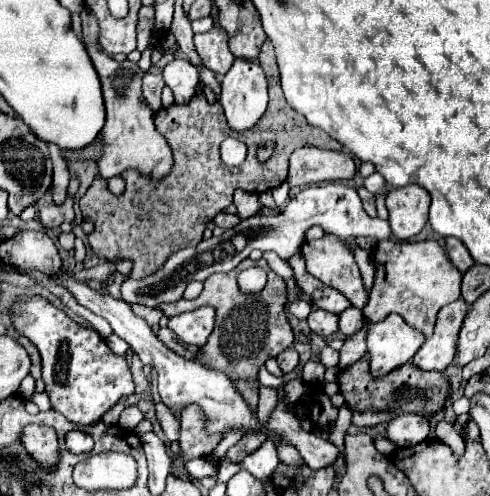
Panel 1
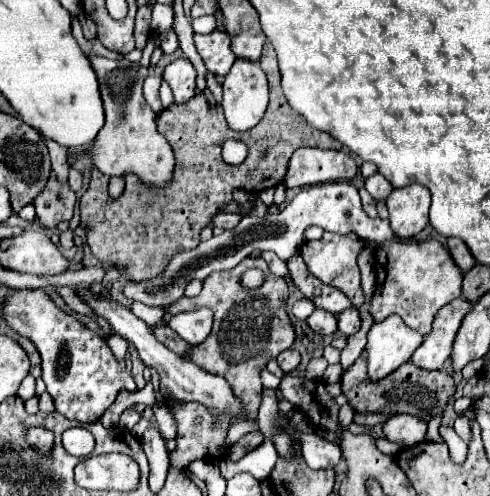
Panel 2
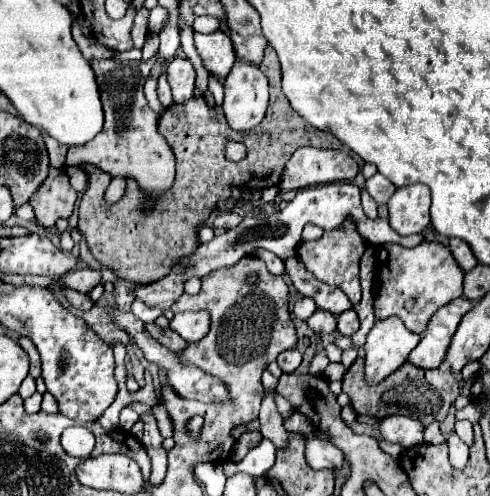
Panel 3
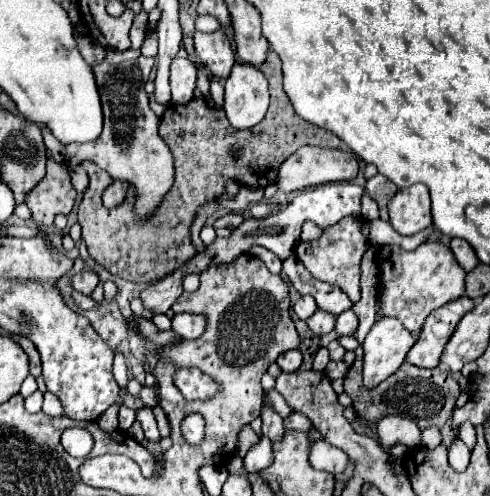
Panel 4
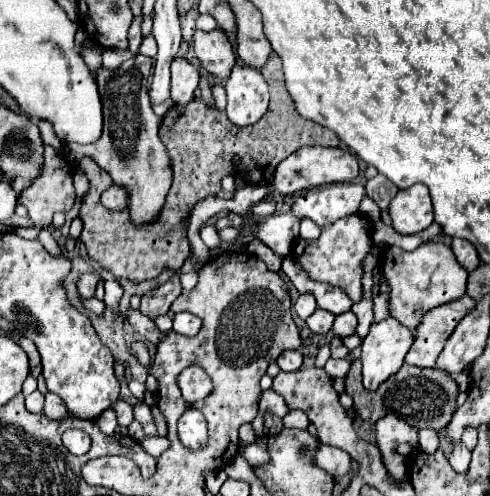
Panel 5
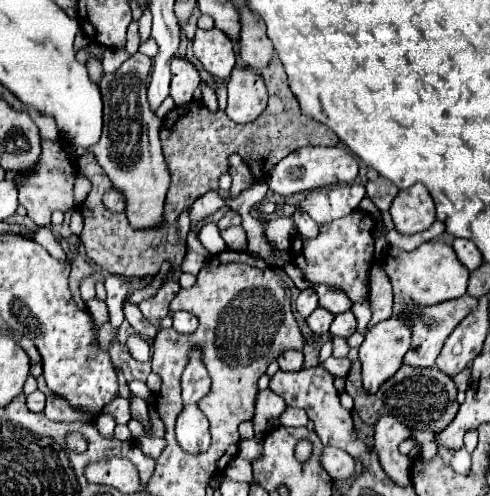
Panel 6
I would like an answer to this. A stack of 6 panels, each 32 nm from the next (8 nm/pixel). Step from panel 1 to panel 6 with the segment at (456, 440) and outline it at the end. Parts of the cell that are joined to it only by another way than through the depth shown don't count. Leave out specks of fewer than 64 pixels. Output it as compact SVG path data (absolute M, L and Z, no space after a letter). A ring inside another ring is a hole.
M466 448L456 450L452 460L450 460L450 466L460 474L468 474L468 470L470 470L470 452Z

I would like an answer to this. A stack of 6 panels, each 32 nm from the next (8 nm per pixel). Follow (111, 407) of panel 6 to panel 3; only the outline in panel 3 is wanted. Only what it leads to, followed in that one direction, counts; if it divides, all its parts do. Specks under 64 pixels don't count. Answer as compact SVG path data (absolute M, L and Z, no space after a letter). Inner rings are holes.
M124 408L119 416L119 427L129 432L132 426L139 420L140 416L132 408Z

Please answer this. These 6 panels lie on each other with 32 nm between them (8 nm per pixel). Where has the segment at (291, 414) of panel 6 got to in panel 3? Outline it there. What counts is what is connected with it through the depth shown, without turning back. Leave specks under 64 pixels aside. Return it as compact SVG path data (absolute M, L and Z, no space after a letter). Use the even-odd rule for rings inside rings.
M294 412L290 418L286 418L286 420L284 420L284 426L286 426L288 432L300 432L300 434L310 434L310 432L314 432L312 422L310 422L304 414L300 414L300 412Z

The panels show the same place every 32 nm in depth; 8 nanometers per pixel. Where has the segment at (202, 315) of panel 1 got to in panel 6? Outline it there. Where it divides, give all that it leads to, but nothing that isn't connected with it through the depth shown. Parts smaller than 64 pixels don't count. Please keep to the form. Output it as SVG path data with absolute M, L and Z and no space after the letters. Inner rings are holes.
M174 312L174 330L180 334L192 334L198 328L196 316L190 312Z

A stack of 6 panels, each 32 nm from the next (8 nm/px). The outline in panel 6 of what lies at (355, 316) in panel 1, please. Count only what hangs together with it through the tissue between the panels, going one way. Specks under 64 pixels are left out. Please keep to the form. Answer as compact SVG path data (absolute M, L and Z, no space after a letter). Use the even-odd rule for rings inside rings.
M342 312L334 318L332 322L332 328L330 328L330 334L332 336L342 336L342 338L348 338L356 332L356 318L352 312Z

